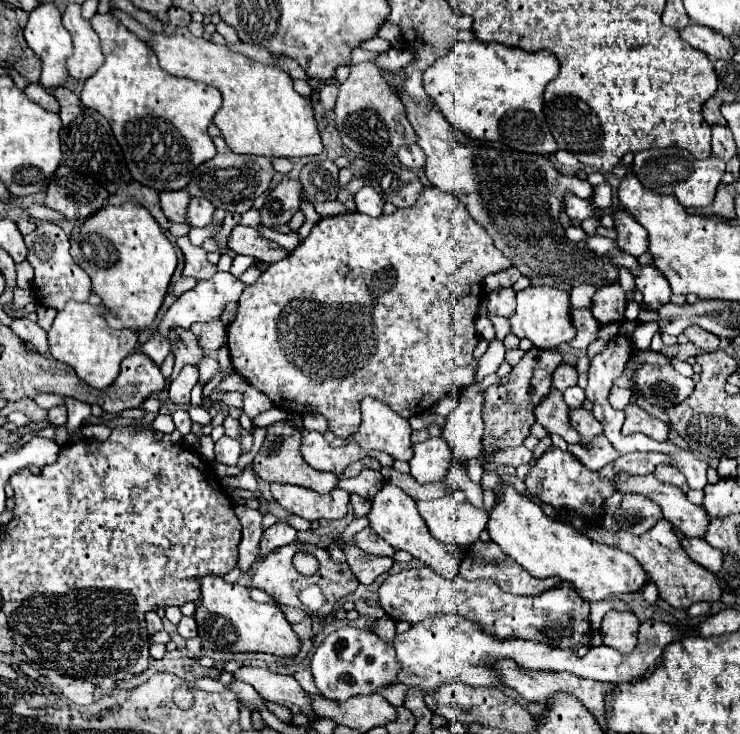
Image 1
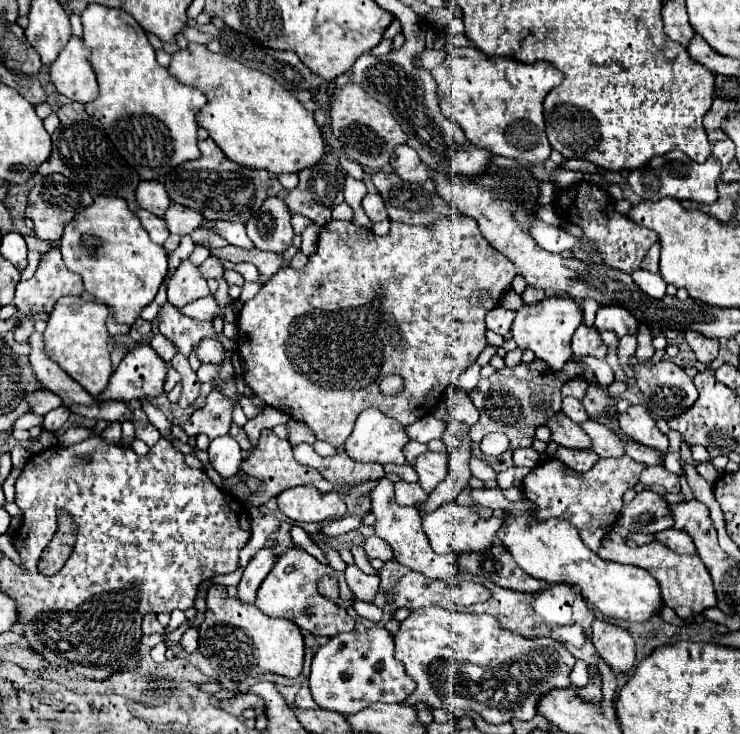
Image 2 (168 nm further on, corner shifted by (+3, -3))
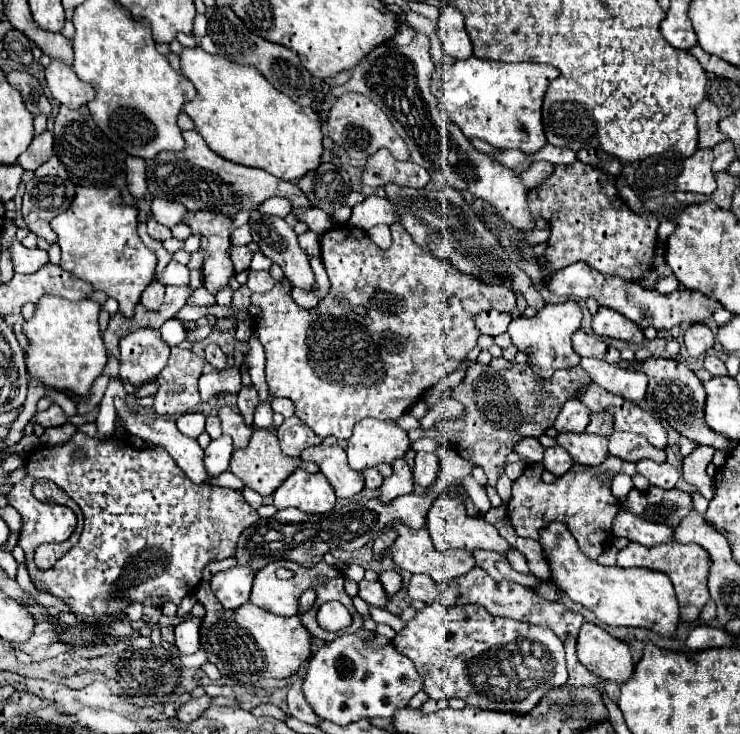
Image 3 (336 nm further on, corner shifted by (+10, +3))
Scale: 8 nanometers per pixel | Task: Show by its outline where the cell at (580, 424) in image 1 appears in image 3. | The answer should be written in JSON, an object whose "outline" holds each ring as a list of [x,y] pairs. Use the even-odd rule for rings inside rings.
{"outline":[[[614,431],[608,441],[610,441],[608,445],[610,455],[622,457],[624,461],[630,461],[630,463],[638,463],[638,459],[652,459],[656,463],[666,461],[666,453],[662,449],[652,447],[644,435]]]}

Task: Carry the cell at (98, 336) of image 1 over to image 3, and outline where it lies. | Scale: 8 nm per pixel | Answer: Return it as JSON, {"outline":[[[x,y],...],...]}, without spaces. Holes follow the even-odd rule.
{"outline":[[[44,295],[36,305],[34,317],[24,323],[24,333],[28,337],[28,373],[50,389],[88,395],[94,379],[104,371],[108,361],[106,347],[98,331],[98,313],[100,305],[92,299],[68,301],[58,295]]]}

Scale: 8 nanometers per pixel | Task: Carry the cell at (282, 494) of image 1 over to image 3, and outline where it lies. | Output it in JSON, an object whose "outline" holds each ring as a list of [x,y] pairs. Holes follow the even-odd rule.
{"outline":[[[294,471],[276,491],[274,507],[288,509],[296,507],[304,513],[328,513],[336,501],[334,489],[322,473]]]}

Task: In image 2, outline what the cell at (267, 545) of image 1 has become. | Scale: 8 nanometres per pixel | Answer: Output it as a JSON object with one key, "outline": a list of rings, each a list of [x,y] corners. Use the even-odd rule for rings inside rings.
{"outline":[[[261,549],[261,551],[249,561],[249,565],[247,565],[245,571],[243,571],[241,583],[239,583],[239,587],[237,587],[237,599],[239,599],[239,601],[245,601],[245,603],[253,603],[253,601],[255,601],[257,589],[259,589],[259,585],[263,583],[263,579],[267,577],[267,573],[271,571],[273,563],[275,563],[275,559],[273,559],[271,549]]]}

